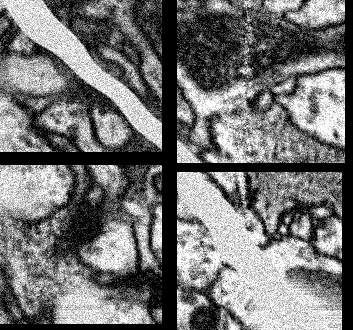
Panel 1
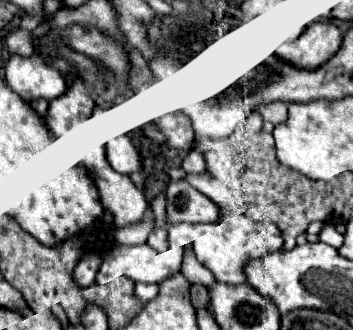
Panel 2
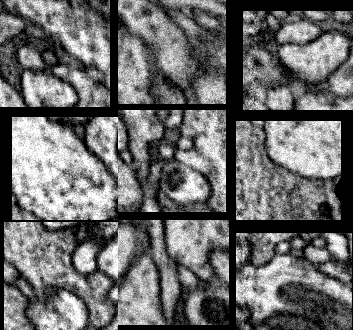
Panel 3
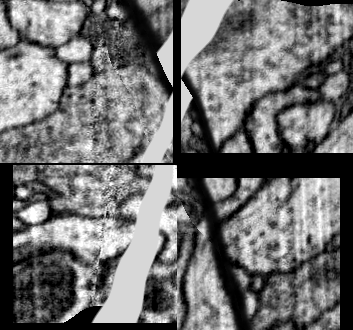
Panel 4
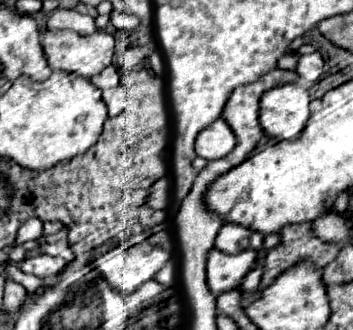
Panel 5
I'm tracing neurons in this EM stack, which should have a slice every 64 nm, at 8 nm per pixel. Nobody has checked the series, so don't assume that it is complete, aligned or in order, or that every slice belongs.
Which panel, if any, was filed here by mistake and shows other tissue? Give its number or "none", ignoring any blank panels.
none

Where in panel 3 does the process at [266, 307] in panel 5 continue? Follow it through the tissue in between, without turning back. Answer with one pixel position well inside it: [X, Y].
[58, 320]

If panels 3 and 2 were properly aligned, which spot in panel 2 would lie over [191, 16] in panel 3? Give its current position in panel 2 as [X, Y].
[175, 7]

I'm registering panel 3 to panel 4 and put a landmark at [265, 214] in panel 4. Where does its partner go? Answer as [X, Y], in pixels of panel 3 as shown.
[84, 177]

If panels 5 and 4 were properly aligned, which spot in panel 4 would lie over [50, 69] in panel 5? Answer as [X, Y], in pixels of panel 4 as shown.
[17, 39]

